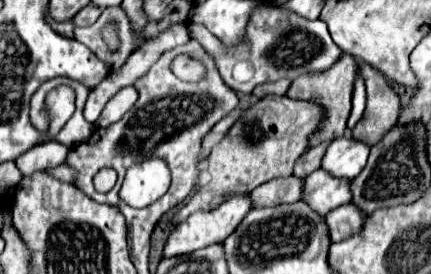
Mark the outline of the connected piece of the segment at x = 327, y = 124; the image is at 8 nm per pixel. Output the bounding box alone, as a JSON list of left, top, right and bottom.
[288,55,358,147]

